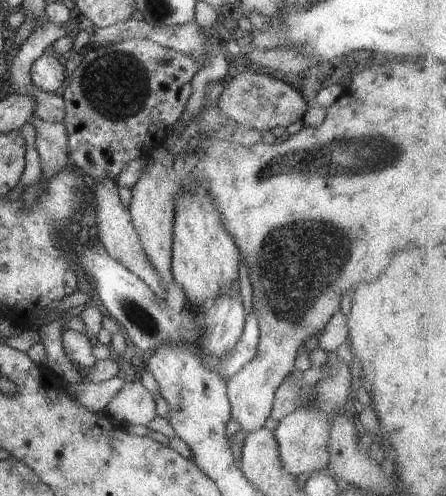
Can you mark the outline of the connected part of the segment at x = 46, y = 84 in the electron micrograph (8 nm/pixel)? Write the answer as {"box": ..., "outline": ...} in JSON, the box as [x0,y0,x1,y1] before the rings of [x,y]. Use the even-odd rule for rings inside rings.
{"box":[30,54,69,93],"outline":[[[40,54],[30,66],[32,84],[46,93],[53,93],[67,81],[69,68],[49,54]]]}

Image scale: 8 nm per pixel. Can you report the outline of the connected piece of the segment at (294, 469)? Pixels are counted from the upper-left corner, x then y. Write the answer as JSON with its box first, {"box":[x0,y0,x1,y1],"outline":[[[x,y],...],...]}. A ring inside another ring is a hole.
{"box":[272,350,351,477],"outline":[[[335,350],[327,352],[327,361],[320,366],[323,371],[326,371],[326,375],[314,382],[312,397],[278,420],[276,428],[272,431],[283,470],[294,477],[302,472],[321,470],[328,464],[330,417],[336,413],[343,414],[341,407],[350,391],[351,376],[345,361],[335,353]]]}

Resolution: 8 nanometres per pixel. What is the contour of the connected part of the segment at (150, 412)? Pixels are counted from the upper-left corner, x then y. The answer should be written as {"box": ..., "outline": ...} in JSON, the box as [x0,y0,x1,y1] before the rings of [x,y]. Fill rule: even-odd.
{"box":[103,379,155,425],"outline":[[[139,379],[126,382],[120,391],[111,397],[103,410],[115,422],[145,425],[155,414],[153,397],[143,388]]]}

